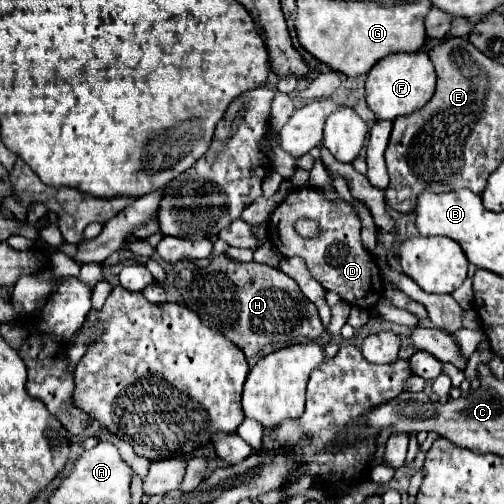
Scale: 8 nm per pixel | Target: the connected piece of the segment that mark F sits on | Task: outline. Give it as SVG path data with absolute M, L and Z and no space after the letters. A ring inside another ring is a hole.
M411 52L411 54L391 54L379 60L365 82L365 98L369 108L381 120L395 120L397 116L405 116L423 108L435 92L435 70L427 56L427 52Z

